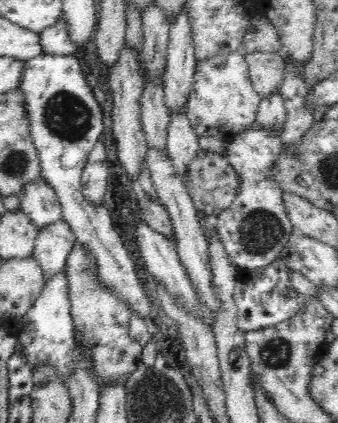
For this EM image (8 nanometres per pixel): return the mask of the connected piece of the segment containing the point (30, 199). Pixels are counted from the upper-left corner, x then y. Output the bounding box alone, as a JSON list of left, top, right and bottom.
[17,177,62,229]

